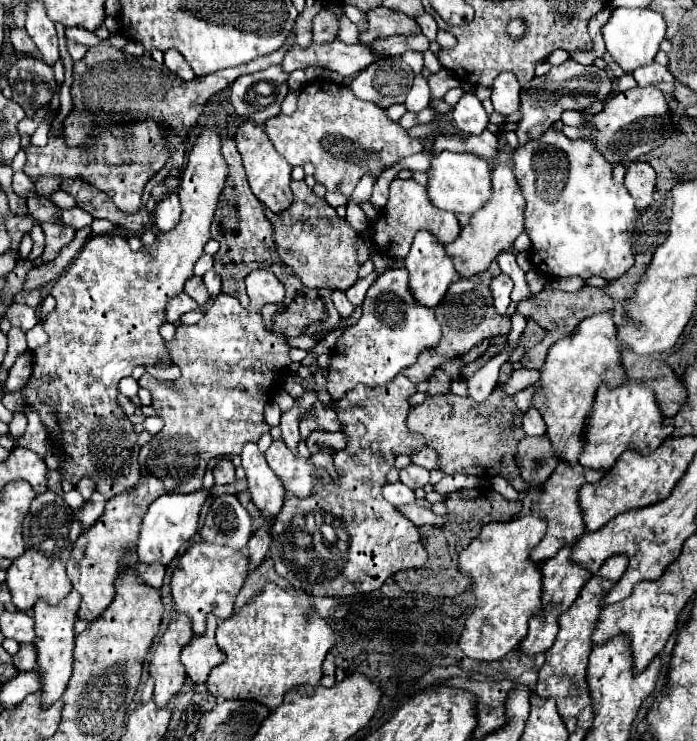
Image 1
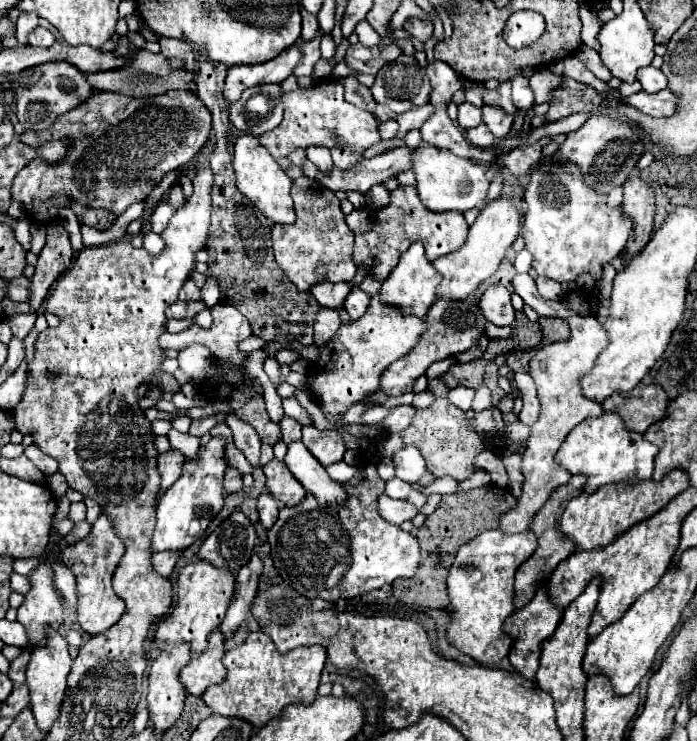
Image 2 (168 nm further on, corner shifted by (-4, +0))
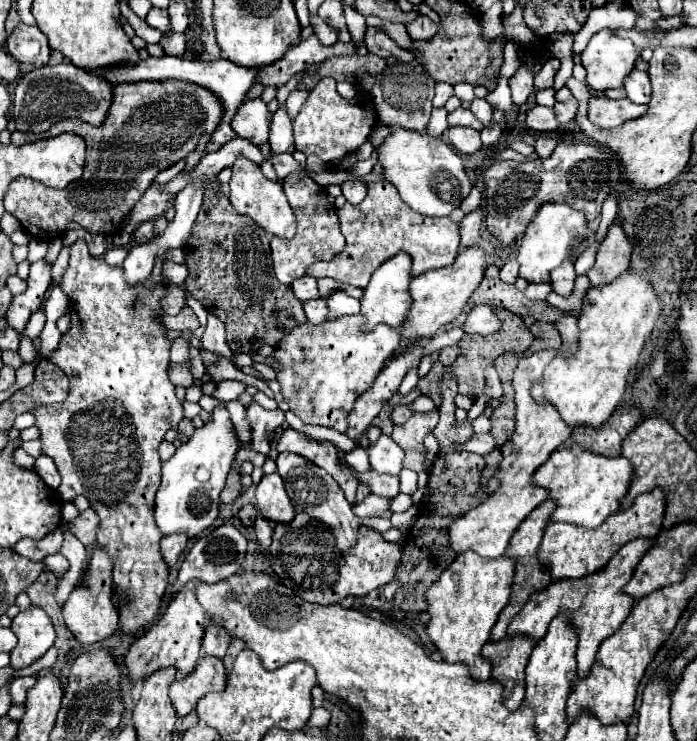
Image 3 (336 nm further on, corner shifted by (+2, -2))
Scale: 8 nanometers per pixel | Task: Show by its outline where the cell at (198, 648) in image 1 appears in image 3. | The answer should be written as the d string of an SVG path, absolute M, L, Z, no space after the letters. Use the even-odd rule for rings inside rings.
M206 656L190 676L180 676L170 686L170 700L178 716L186 716L208 692L220 692L226 686L226 668L222 660Z

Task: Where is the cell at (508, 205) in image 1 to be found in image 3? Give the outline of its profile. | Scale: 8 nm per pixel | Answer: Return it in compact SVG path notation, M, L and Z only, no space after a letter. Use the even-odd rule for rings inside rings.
M466 248L458 254L456 262L450 266L444 266L440 270L428 270L410 282L410 298L412 298L412 308L408 312L408 322L400 326L400 350L396 350L394 356L402 354L404 350L420 346L424 338L432 338L438 328L450 324L452 320L458 318L462 308L468 304L472 292L480 286L484 278L484 252L482 248Z

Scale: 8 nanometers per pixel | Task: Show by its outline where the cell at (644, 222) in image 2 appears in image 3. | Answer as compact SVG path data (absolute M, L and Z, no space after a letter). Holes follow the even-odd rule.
M616 222L610 226L608 236L600 244L596 252L596 264L592 270L586 272L590 286L604 286L624 274L630 264L632 244L628 242L628 236L624 234L622 226Z

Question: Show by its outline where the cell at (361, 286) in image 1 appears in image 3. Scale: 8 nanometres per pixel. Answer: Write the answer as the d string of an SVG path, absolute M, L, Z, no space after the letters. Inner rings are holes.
M334 292L328 302L328 320L334 320L338 316L346 316L346 314L358 314L360 312L360 302L356 298L350 298L346 292Z

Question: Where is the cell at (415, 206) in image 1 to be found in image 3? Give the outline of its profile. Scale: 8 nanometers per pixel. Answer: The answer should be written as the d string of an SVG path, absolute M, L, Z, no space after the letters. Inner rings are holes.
M386 180L368 184L368 194L360 204L352 206L346 202L342 208L336 208L336 214L340 220L340 230L346 238L344 252L340 252L338 258L332 258L332 262L312 264L308 268L308 274L314 278L330 276L334 280L364 288L372 272L398 252L406 252L412 258L412 276L444 268L456 260L460 244L458 224L452 222L448 216L430 218L416 214L400 200L396 188Z

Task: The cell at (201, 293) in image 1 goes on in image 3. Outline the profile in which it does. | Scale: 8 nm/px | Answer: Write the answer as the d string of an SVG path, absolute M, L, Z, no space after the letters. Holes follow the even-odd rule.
M168 284L164 302L160 302L160 306L164 306L164 314L176 314L184 304L186 304L186 290L180 286Z

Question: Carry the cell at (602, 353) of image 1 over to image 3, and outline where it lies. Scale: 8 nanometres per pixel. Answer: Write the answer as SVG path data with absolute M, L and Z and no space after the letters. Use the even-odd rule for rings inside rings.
M568 316L562 318L558 324L558 330L562 334L562 346L558 350L540 350L538 354L532 356L524 356L518 362L518 368L514 372L514 402L516 402L516 428L514 428L514 436L512 436L512 456L504 458L498 464L498 472L496 478L500 482L500 488L490 494L488 500L484 500L482 504L478 504L476 508L460 514L450 526L448 526L448 544L450 548L460 556L466 554L468 550L478 552L484 558L500 558L504 556L508 542L512 538L512 534L516 532L516 526L538 506L548 498L548 490L544 488L536 488L530 484L532 474L538 470L538 466L542 466L548 456L566 440L570 438L572 430L564 424L564 420L560 418L560 414L552 408L552 406L538 406L532 404L532 396L530 396L530 388L534 380L540 380L544 374L544 368L548 366L548 362L558 354L558 352L574 352L576 350L576 340L578 340L578 326L576 326L576 318Z

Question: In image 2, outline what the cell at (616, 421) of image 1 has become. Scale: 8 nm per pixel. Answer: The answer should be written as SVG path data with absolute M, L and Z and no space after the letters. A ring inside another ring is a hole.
M606 412L598 418L584 420L570 432L566 444L562 444L558 452L558 462L572 474L586 474L588 482L584 486L586 492L594 492L604 484L618 482L638 482L652 476L654 458L658 454L658 446L646 442L644 434L628 430L624 420L616 412Z

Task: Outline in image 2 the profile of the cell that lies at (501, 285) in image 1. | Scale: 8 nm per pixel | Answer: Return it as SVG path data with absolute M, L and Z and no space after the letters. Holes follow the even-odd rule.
M490 286L480 298L482 314L496 326L510 326L514 322L514 308L510 302L510 290L506 286Z

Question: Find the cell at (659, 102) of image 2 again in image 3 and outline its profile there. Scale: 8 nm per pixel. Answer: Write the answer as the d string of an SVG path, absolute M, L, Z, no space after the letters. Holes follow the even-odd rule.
M594 96L588 102L590 122L600 126L600 128L608 128L608 130L620 126L622 122L628 122L628 120L634 120L634 118L642 116L644 110L648 110L648 106L634 104L628 98L610 100L606 96Z

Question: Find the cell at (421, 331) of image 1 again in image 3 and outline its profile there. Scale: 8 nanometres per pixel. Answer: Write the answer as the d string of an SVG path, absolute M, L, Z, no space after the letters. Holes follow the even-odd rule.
M360 314L336 318L320 326L304 322L304 326L292 328L292 332L276 344L272 354L280 364L280 370L276 370L276 380L290 410L304 424L346 432L346 416L356 398L372 386L382 366L398 348L398 330L390 326L376 326L372 332L362 332L362 324L364 318Z

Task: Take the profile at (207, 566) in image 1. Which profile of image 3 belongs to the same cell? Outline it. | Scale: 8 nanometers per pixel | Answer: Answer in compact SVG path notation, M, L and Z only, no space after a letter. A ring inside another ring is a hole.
M186 586L178 592L178 596L170 602L164 616L142 636L138 638L124 654L124 664L128 668L128 678L132 684L144 680L146 676L154 674L162 668L176 668L184 676L192 674L192 670L198 666L200 660L200 648L202 648L202 634L206 628L206 614L204 608L198 604L194 596L194 586Z

